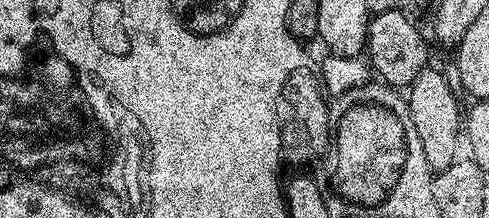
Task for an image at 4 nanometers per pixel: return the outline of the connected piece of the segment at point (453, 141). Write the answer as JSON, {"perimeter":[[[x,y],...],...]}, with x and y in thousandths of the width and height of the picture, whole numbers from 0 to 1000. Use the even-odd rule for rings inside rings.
{"perimeter":[[[877,298],[863,335],[855,335],[843,394],[832,404],[830,459],[871,739],[885,789],[896,789],[918,766],[937,725],[933,688],[945,674],[945,491],[941,509],[941,472],[933,459],[914,353],[904,330],[890,326],[888,307]]]}

